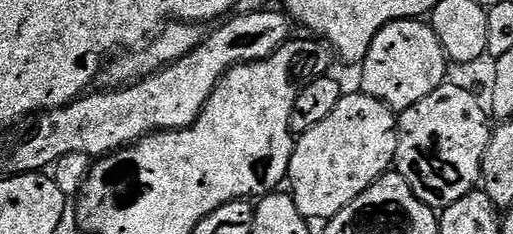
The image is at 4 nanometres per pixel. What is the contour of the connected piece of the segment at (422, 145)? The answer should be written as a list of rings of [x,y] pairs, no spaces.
[[[443,83],[420,103],[401,110],[397,118],[396,171],[415,195],[435,211],[447,209],[479,184],[492,125],[486,122],[487,110],[478,100],[477,93]]]

